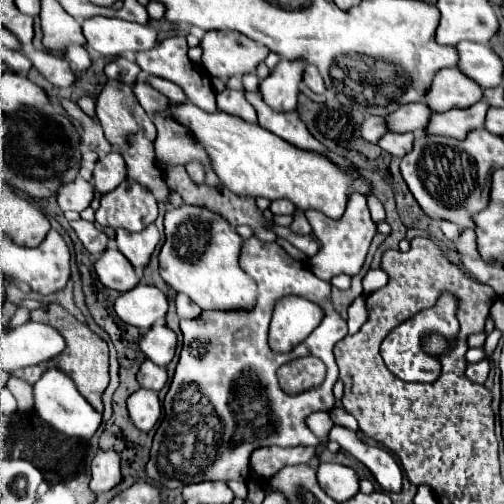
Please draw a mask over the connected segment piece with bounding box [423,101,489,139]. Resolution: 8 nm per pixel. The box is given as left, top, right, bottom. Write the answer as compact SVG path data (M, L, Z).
M485 101L475 103L469 109L449 109L445 113L433 113L423 129L425 135L445 135L453 139L465 139L473 129L481 129L489 105Z

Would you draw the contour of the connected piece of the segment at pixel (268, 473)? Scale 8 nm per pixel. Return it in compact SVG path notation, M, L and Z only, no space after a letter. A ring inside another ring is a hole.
M271 445L271 447L257 449L251 455L251 469L253 469L255 477L269 479L269 477L273 477L273 471L279 471L281 467L311 463L313 457L315 457L315 447L283 449L283 447L273 447Z

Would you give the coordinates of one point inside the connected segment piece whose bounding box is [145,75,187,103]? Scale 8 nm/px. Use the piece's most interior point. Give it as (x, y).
(170, 90)

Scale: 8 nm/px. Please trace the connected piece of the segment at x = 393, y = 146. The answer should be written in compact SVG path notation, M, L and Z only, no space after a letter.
M387 131L379 141L377 145L387 151L389 155L393 157L405 157L407 155L407 147L411 149L413 147L413 133L391 133Z

